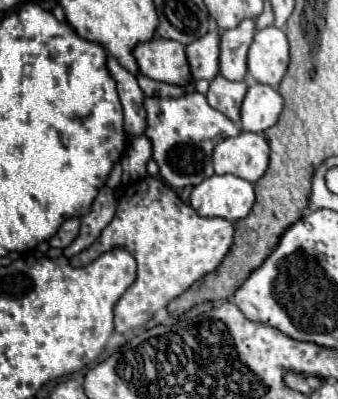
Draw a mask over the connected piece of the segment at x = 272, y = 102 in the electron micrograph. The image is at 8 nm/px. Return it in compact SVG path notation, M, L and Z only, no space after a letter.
M255 83L247 89L241 105L241 129L251 133L263 133L277 123L281 109L283 99L273 87Z

